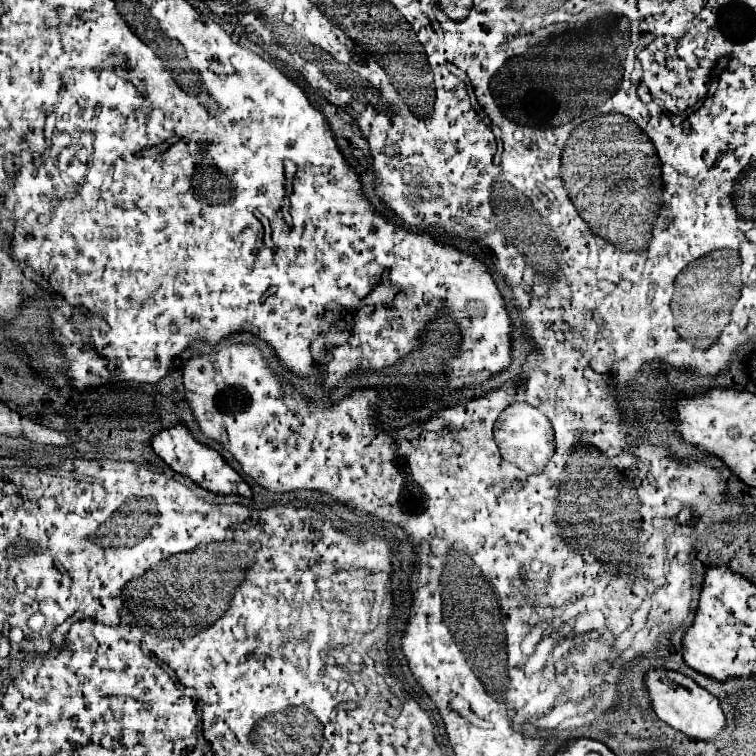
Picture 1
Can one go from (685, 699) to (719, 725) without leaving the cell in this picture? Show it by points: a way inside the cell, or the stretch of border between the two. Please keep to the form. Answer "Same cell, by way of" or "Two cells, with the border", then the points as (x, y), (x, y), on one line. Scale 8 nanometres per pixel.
Same cell, by way of (703, 707)

